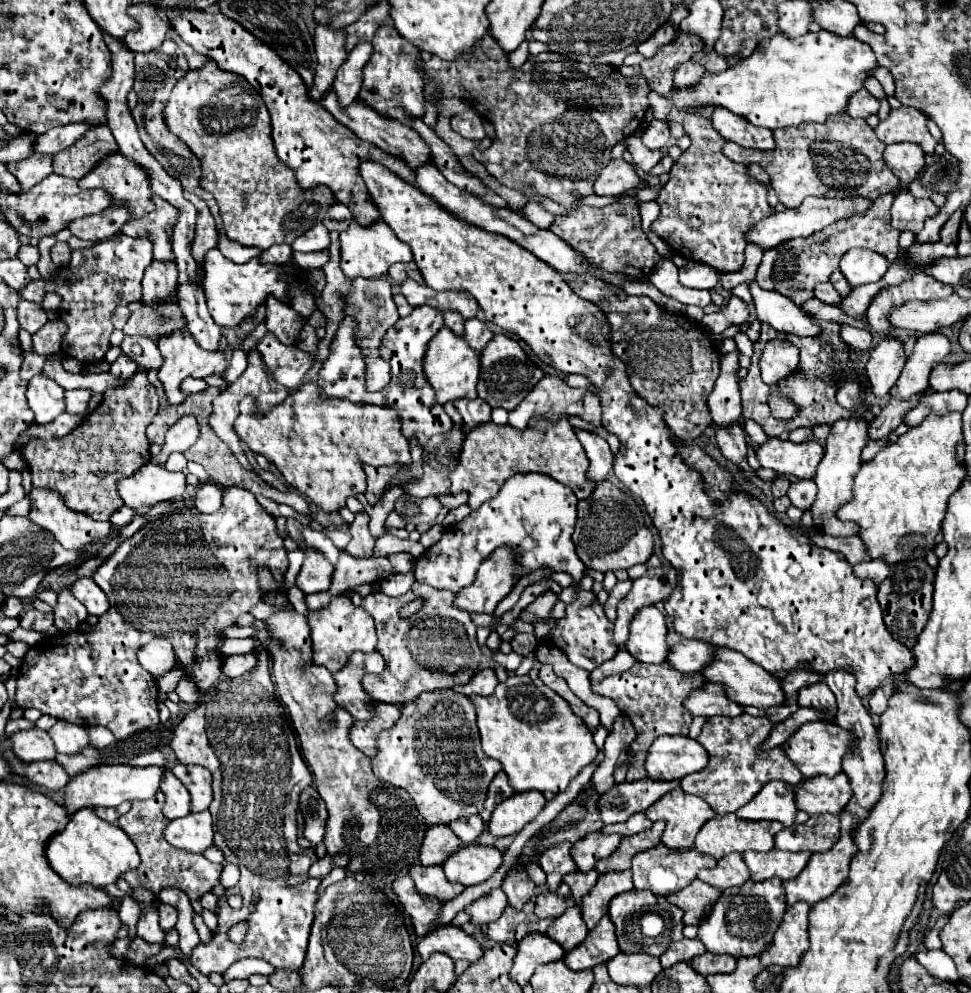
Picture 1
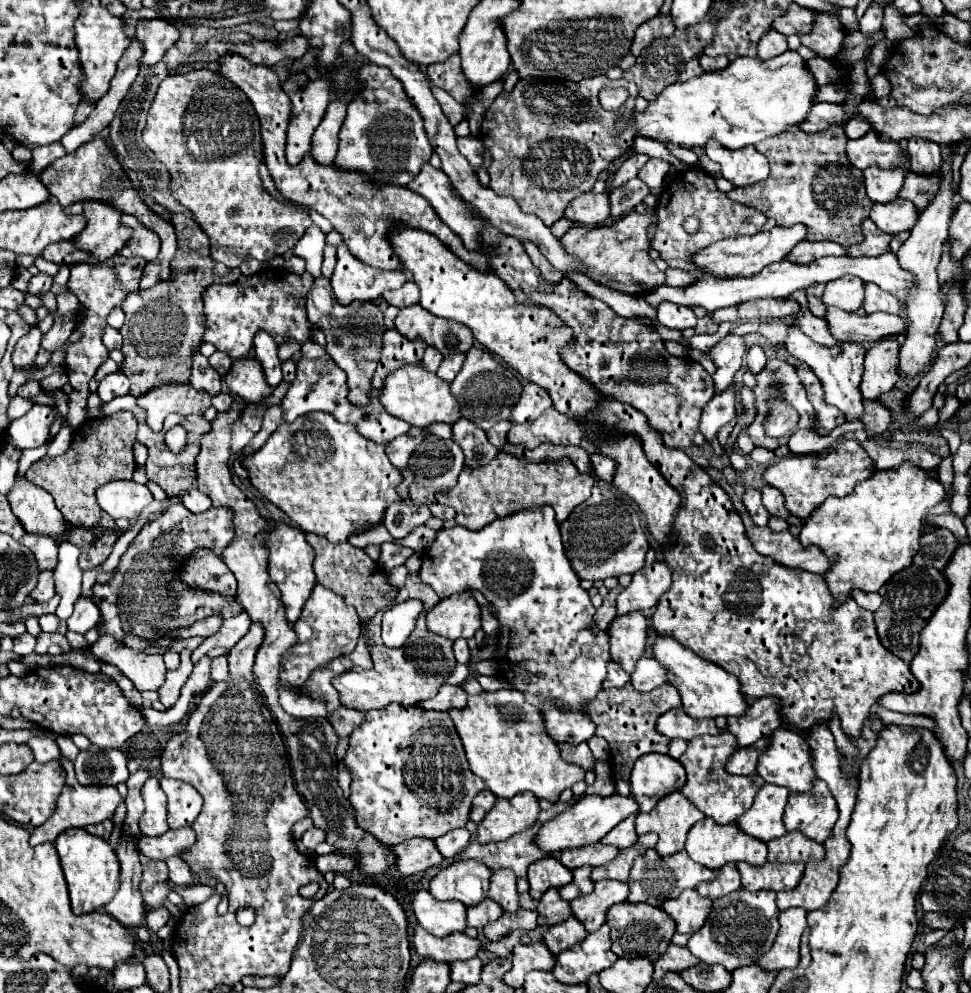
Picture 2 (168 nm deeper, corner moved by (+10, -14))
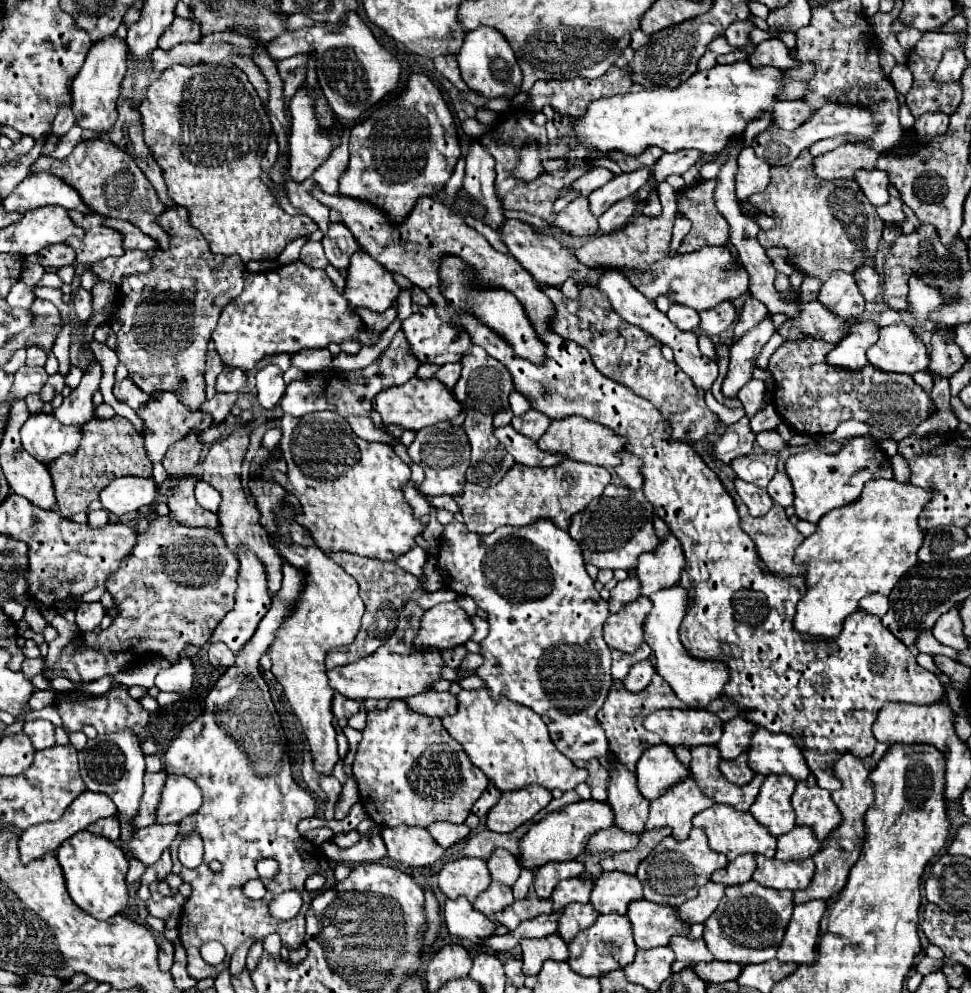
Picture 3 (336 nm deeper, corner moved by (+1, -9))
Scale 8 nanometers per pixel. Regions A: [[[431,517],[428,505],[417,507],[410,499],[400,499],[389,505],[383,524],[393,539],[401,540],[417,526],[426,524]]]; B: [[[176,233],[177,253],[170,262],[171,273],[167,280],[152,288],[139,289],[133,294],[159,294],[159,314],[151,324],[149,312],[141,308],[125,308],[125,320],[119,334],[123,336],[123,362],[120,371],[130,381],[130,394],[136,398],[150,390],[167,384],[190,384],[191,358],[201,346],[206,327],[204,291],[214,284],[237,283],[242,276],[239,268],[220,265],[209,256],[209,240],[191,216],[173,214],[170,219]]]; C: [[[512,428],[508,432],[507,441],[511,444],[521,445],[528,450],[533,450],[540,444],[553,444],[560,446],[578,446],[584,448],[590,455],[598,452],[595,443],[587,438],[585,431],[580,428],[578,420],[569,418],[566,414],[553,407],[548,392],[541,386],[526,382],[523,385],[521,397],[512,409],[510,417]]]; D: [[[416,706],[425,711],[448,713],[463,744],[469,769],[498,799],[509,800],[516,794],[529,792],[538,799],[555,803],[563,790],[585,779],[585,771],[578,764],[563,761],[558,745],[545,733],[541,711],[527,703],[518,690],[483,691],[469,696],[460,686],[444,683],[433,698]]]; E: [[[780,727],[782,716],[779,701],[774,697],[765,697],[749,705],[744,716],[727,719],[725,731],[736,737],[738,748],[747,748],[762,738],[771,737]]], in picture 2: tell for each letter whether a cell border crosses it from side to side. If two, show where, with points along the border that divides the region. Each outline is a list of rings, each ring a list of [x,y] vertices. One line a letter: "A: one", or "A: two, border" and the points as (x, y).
A: one
B: one
C: two, border (552, 407), (545, 409), (530, 422), (515, 422), (513, 424)
D: two, border (468, 695), (467, 701), (462, 707), (453, 708), (447, 712)
E: one

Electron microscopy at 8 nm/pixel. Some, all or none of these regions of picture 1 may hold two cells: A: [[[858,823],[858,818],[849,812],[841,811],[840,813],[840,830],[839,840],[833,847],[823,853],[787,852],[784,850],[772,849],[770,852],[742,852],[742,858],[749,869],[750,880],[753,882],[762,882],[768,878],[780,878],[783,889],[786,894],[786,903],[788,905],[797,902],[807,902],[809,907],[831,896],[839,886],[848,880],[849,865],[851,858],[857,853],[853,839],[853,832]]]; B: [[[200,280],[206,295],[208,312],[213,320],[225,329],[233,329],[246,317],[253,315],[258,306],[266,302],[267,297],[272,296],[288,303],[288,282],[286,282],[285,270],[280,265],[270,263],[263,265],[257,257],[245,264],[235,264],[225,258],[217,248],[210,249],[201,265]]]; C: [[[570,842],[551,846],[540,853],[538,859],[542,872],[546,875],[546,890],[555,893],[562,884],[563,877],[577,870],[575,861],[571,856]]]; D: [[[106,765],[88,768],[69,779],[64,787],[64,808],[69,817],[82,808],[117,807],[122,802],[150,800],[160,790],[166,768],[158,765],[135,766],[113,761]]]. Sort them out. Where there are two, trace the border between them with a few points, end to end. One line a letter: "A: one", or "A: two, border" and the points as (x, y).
A: two, border (812, 853), (806, 864), (796, 875), (782, 881)
B: one
C: one
D: one

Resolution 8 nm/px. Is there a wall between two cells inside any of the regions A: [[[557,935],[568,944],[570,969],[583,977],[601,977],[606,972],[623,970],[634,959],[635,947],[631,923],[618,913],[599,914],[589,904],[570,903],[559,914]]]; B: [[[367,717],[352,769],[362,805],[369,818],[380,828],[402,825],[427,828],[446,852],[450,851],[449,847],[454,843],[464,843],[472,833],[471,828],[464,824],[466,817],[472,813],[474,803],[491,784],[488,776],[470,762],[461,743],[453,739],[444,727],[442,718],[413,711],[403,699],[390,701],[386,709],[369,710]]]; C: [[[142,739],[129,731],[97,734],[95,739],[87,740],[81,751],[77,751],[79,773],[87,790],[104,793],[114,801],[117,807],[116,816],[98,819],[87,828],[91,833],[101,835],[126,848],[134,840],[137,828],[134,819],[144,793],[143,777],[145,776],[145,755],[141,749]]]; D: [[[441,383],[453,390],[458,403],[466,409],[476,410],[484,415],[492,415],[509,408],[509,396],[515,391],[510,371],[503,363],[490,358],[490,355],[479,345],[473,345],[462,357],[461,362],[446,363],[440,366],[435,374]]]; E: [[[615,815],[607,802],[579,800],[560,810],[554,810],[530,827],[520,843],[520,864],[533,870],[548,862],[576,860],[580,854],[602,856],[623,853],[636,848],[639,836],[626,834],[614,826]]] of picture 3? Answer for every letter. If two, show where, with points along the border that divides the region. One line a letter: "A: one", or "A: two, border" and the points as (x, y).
A: two, border (599, 914), (590, 926), (582, 930), (567, 943)
B: two, border (463, 824), (437, 821), (427, 828)
C: two, border (116, 815), (119, 827), (118, 842)
D: two, border (461, 361), (462, 368), (452, 389)
E: two, border (613, 826), (598, 830), (585, 844), (584, 852)

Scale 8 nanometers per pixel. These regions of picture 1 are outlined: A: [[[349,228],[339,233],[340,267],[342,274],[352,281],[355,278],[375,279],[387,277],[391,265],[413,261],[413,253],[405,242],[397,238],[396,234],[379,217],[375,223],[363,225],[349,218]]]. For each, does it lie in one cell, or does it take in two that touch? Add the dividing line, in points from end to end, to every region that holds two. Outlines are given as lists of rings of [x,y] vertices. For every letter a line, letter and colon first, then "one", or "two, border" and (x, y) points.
A: one

